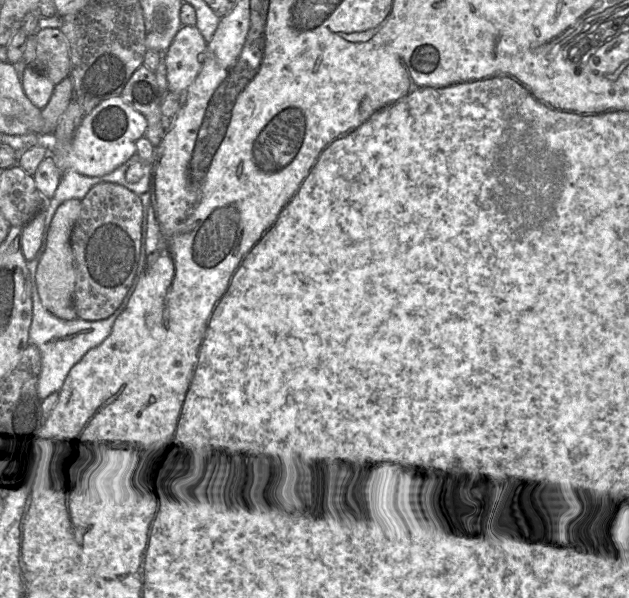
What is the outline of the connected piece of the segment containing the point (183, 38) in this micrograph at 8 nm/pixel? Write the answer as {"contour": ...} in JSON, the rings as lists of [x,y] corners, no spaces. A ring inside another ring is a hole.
{"contour":[[[183,26],[164,54],[168,90],[186,93],[203,66],[207,42],[198,28]]]}

